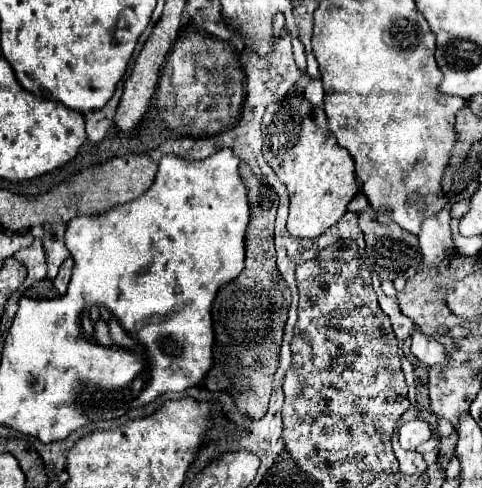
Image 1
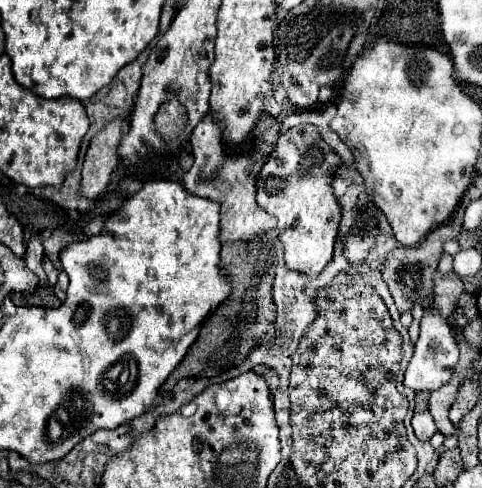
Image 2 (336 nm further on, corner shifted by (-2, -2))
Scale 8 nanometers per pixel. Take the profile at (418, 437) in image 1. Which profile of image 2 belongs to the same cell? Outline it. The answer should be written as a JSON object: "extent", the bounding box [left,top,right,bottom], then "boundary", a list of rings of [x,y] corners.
{"extent":[412,412,438,442],"boundary":[[[430,412],[414,414],[412,426],[414,426],[414,432],[416,432],[418,440],[422,440],[422,442],[430,440],[430,438],[438,432],[438,430],[436,430],[436,424],[434,424],[434,420],[432,420],[432,416],[430,416]]]}

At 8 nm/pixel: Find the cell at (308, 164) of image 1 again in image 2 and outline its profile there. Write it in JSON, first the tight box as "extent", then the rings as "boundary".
{"extent":[256,124,340,278],"boundary":[[[302,124],[284,132],[256,180],[256,204],[278,220],[276,230],[284,246],[286,268],[316,278],[332,260],[340,222],[340,208],[330,182],[340,158],[320,138],[316,126]]]}

